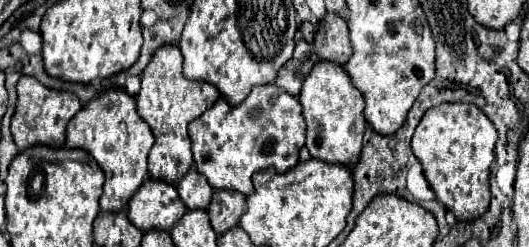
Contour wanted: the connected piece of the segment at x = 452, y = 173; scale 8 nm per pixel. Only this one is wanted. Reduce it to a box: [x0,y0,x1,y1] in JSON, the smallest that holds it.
[412,102,496,222]

